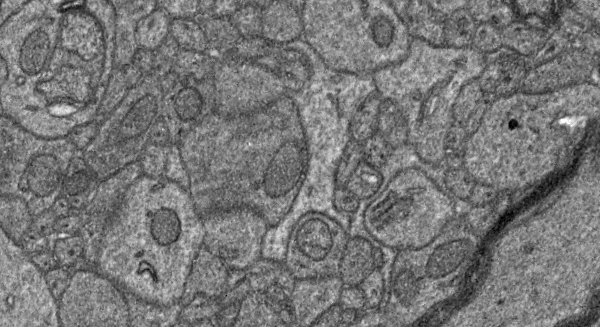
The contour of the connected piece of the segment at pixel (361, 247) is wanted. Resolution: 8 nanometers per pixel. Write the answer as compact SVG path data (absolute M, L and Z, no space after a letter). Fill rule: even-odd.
M349 238L339 271L344 286L359 287L374 269L372 245L363 238Z

